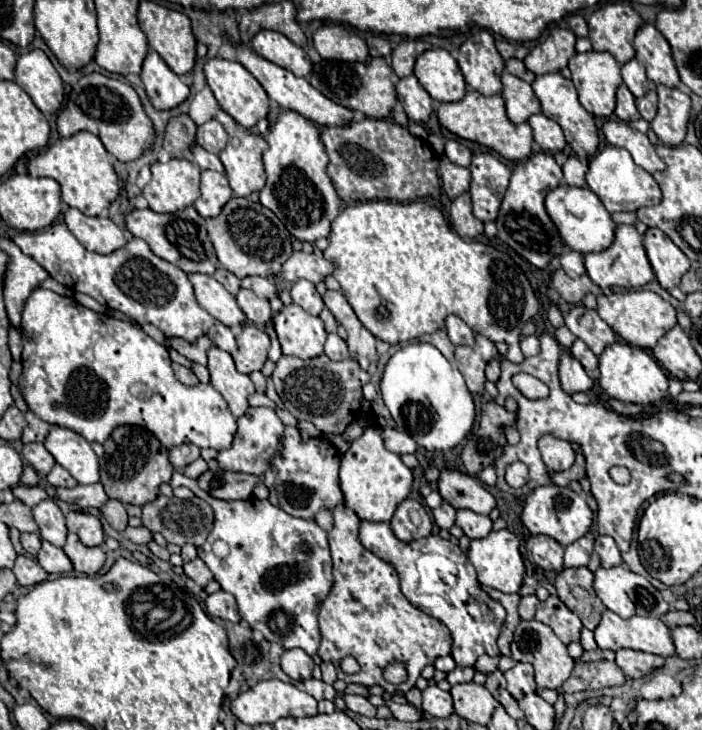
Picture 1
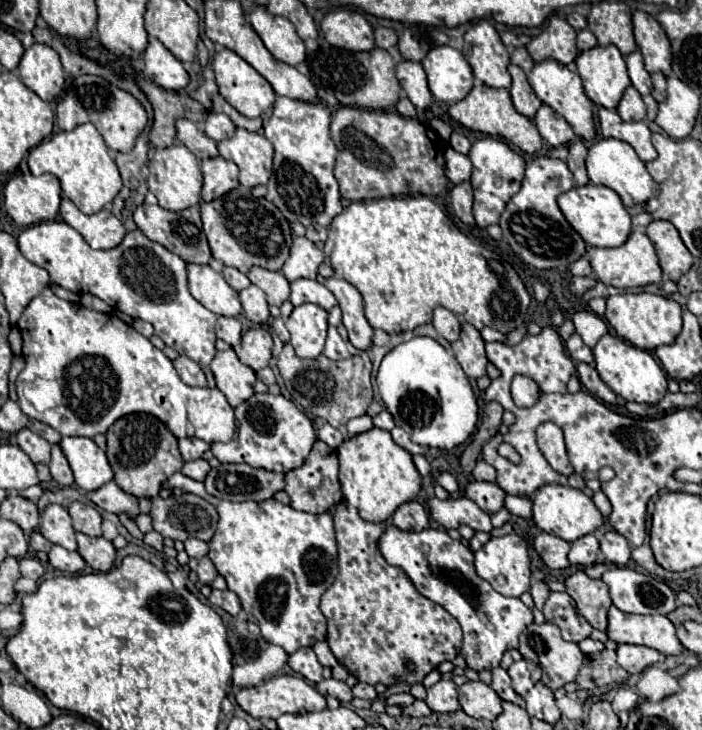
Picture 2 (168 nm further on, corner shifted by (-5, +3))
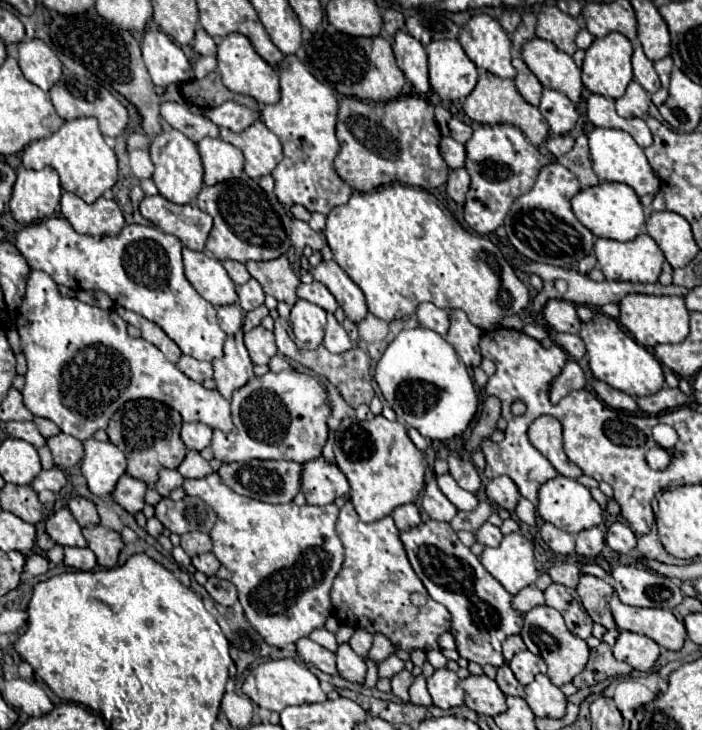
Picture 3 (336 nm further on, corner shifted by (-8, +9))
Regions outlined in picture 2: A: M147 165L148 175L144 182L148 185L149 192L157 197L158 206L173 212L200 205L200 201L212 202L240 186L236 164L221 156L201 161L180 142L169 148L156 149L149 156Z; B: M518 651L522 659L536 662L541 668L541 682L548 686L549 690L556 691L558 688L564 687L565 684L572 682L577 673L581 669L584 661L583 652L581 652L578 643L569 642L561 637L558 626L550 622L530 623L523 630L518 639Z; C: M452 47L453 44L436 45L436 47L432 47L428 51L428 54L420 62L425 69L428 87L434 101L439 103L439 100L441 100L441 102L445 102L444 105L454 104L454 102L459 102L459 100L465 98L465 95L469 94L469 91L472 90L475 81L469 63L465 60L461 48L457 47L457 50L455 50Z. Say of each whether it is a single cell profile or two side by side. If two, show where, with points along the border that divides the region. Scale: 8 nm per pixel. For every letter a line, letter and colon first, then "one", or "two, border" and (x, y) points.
A: two, border (201, 161), (200, 169), (203, 181), (200, 198), (202, 200)
B: one
C: one

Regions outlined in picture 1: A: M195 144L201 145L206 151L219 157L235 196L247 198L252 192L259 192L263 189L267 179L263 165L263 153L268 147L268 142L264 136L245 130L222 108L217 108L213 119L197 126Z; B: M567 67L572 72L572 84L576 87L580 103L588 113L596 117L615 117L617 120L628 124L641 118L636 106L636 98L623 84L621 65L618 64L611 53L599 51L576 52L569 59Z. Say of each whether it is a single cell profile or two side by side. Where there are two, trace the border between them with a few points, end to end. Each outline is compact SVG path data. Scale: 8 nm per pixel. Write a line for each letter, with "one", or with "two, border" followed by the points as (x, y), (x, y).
A: two, border (213, 119), (215, 118), (221, 124), (227, 135), (226, 143), (218, 155)
B: two, border (623, 84), (615, 93), (614, 116)

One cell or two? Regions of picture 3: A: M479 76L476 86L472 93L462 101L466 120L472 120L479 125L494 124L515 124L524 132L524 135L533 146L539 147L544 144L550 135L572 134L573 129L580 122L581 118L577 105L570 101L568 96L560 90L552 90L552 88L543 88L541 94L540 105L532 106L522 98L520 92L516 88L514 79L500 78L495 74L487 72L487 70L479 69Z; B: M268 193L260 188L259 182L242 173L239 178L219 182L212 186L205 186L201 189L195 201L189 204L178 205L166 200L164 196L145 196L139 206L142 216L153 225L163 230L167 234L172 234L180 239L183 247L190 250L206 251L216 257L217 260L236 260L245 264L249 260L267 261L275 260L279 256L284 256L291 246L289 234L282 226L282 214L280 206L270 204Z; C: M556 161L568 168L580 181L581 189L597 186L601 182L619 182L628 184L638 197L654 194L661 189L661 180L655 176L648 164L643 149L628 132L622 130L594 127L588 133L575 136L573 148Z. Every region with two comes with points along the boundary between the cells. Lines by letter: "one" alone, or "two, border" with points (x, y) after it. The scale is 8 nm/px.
A: two, border (538, 107), (539, 112), (547, 122), (550, 134)
B: two, border (195, 201), (209, 215), (212, 221), (211, 230), (204, 242), (206, 250)
C: two, border (587, 133), (591, 170), (600, 182)

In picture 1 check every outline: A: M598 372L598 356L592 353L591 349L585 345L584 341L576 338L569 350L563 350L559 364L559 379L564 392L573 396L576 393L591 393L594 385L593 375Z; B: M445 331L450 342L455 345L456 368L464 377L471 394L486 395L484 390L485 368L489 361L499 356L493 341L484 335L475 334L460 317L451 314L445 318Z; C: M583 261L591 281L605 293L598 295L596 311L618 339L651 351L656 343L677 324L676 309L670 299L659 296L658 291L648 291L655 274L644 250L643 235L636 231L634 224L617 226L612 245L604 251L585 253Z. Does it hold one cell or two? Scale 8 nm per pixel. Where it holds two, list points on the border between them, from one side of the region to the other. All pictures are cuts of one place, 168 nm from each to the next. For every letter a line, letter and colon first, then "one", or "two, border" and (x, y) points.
A: two, border (569, 350), (581, 366), (592, 375)
B: two, border (475, 334), (474, 340), (470, 345), (459, 344), (455, 346)
C: two, border (647, 287), (639, 287), (637, 289), (620, 288), (605, 292)

